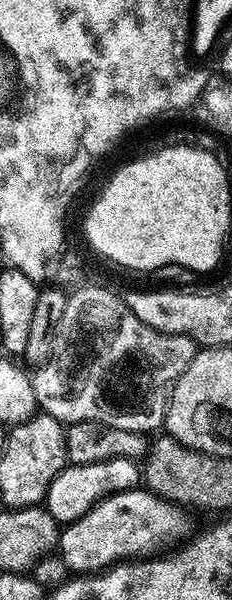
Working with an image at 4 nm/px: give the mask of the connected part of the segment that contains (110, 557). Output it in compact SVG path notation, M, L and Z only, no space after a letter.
M136 486L128 492L106 496L81 518L66 525L59 533L57 552L72 573L102 572L113 564L162 549L166 540L173 539L182 530L183 516L184 509L148 492L146 487Z

